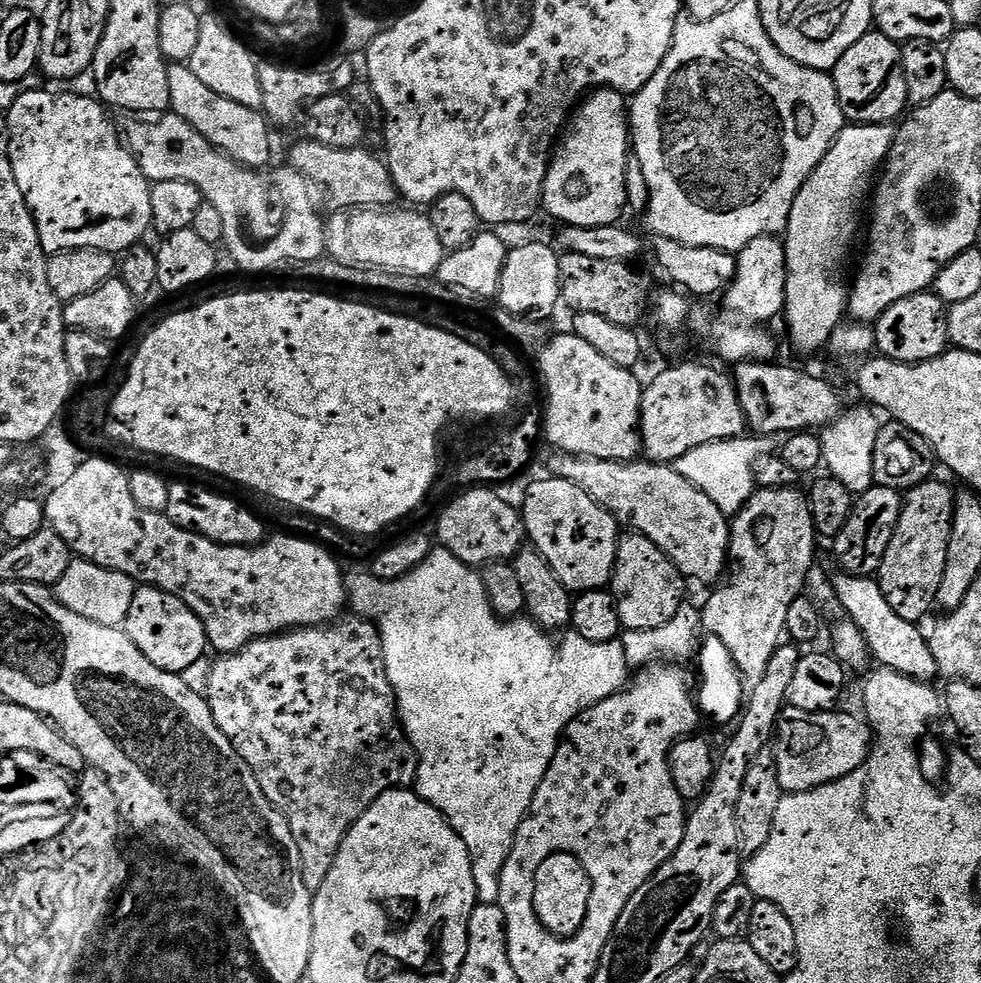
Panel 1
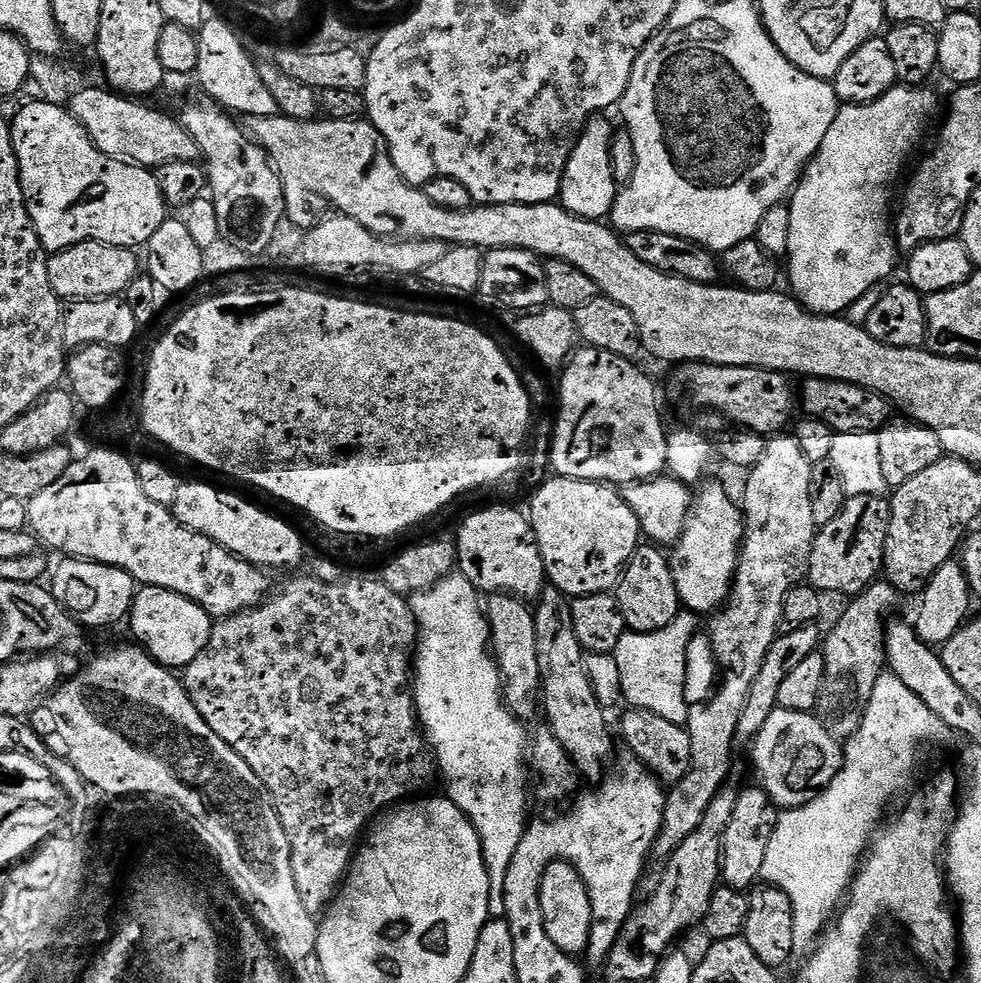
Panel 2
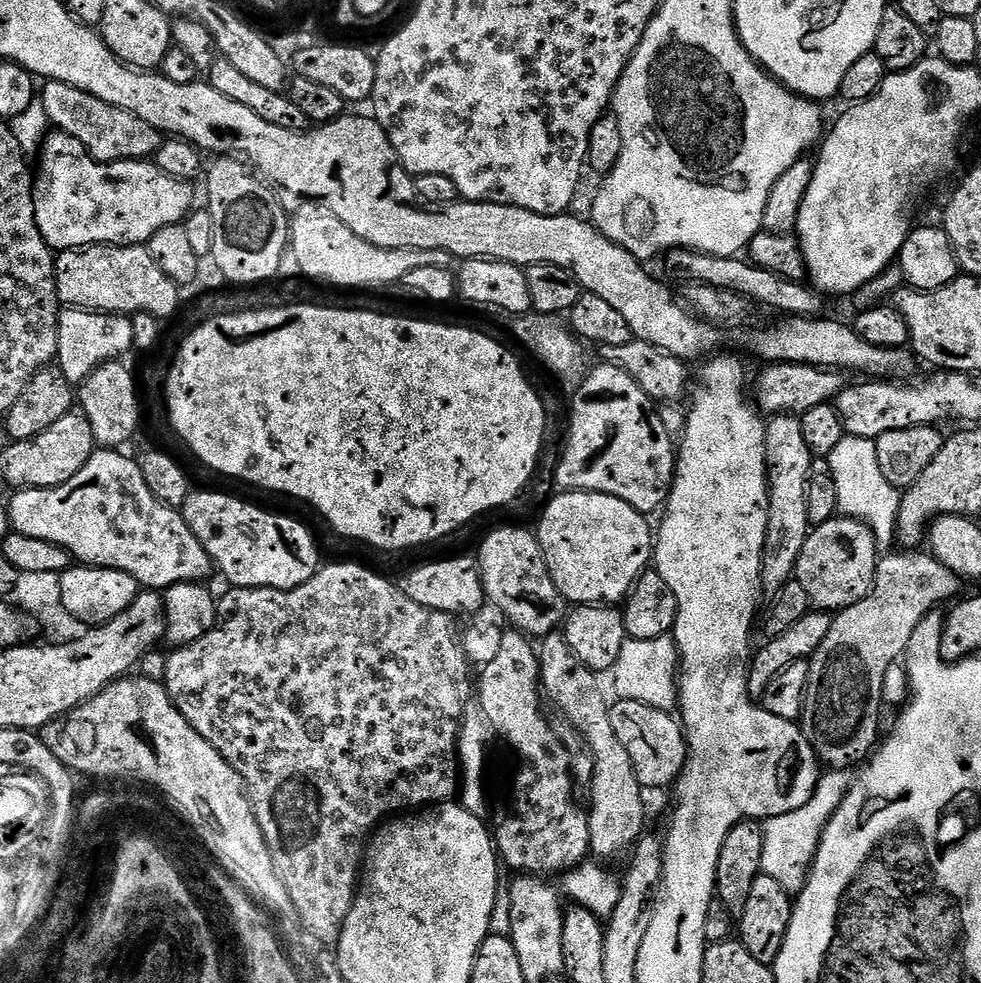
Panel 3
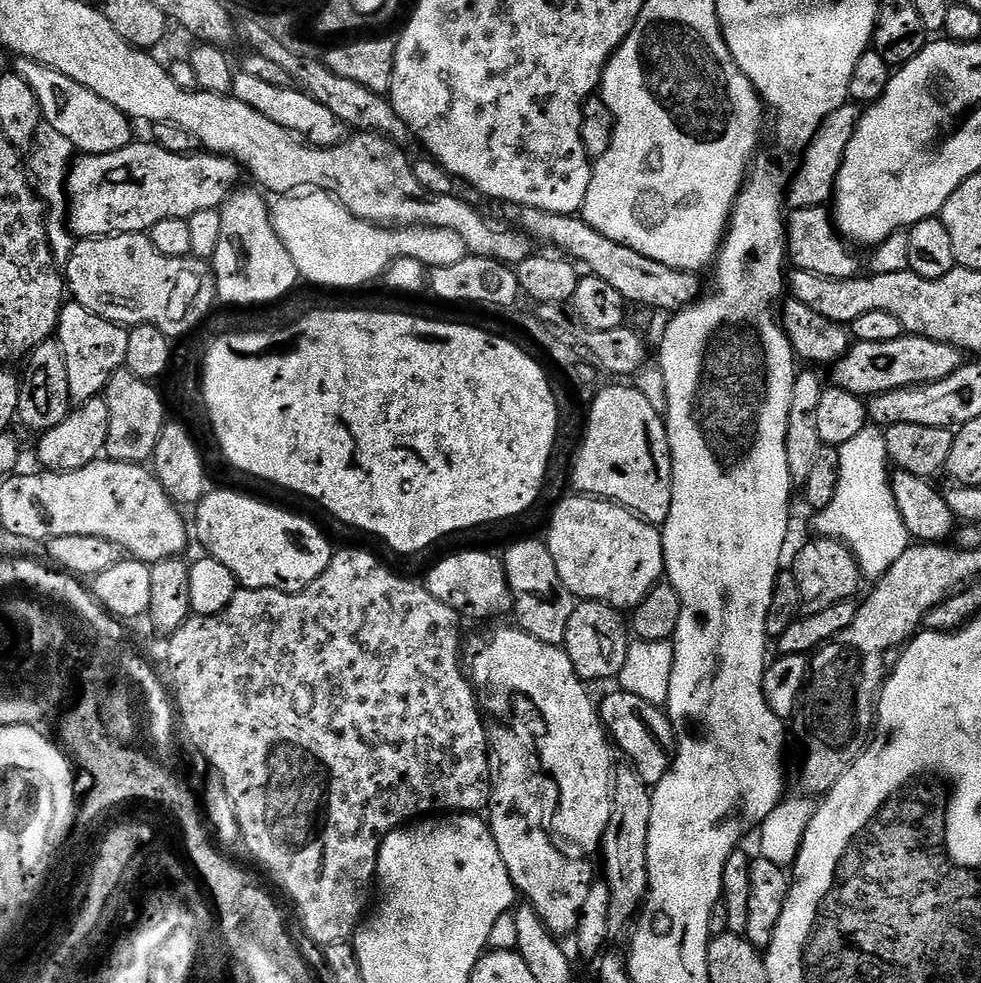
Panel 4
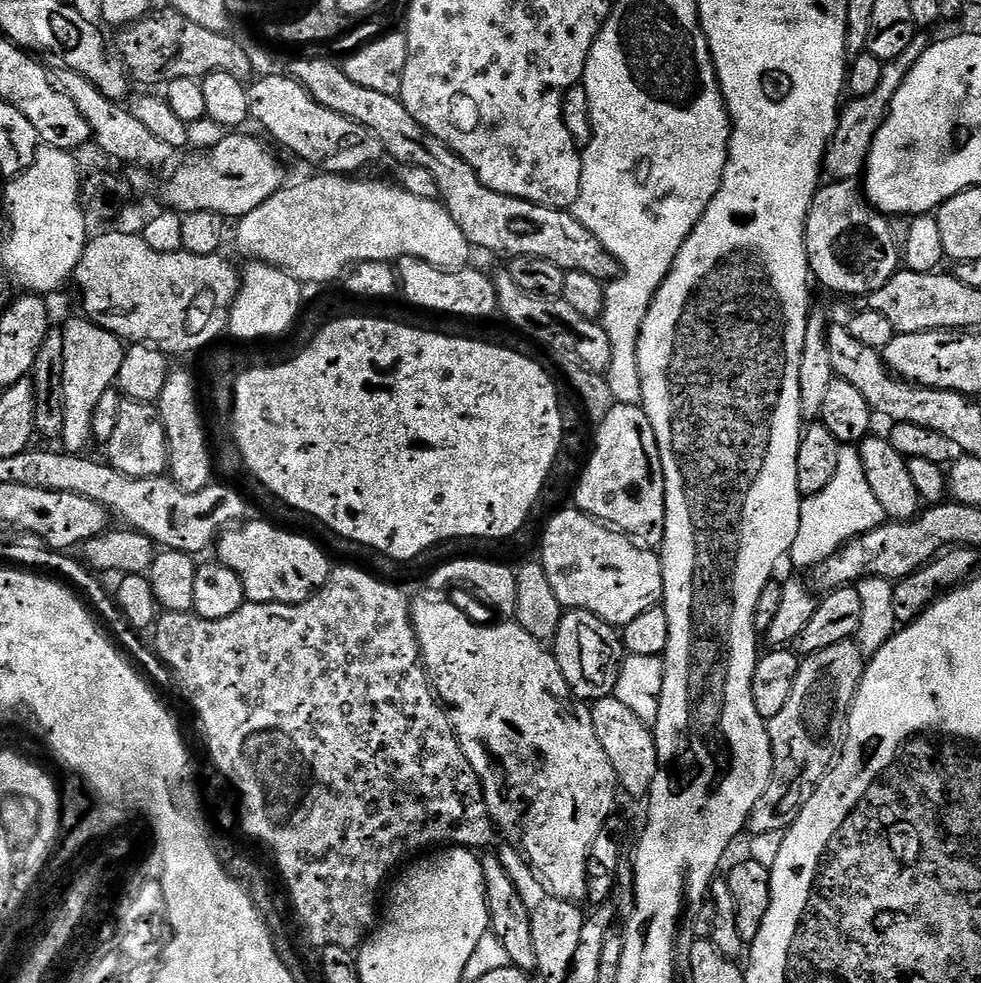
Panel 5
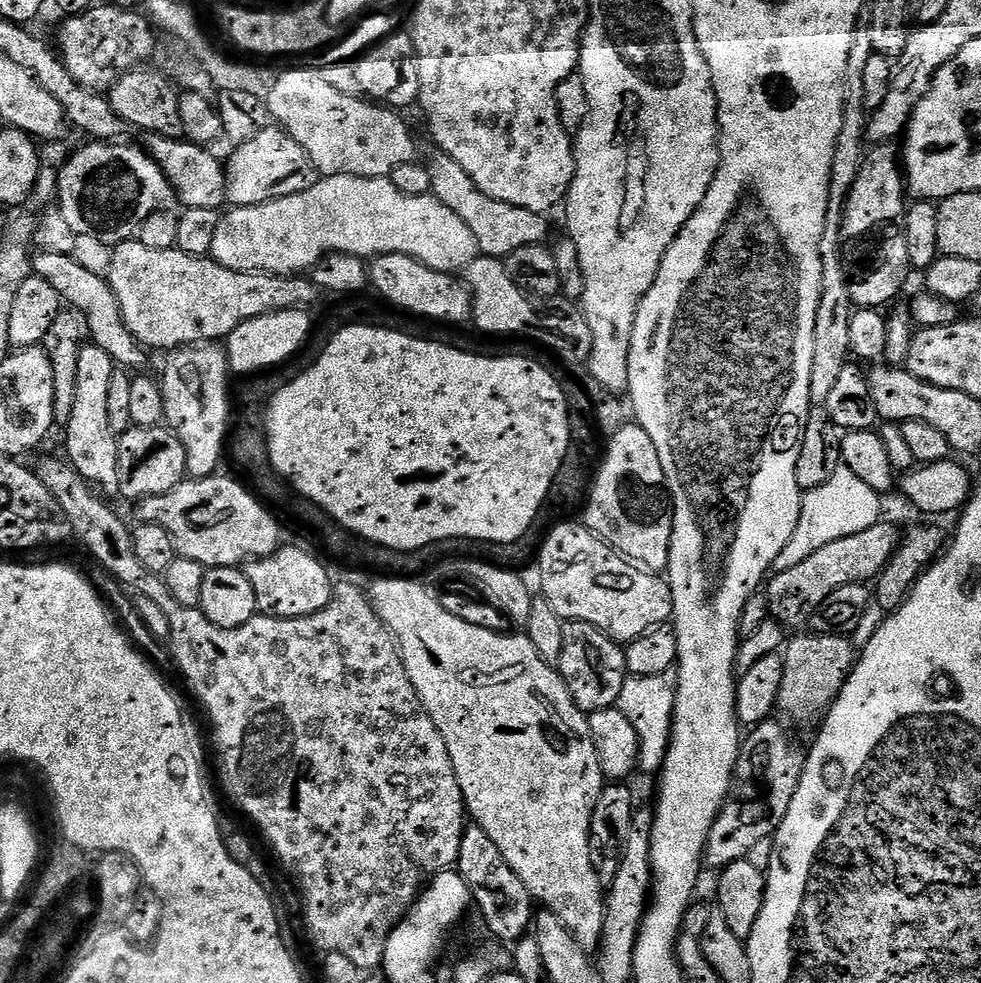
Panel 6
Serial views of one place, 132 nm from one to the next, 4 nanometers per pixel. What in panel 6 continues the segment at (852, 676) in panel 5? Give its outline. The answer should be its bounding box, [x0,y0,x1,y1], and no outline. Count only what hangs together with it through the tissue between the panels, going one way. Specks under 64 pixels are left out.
[703,722,805,870]

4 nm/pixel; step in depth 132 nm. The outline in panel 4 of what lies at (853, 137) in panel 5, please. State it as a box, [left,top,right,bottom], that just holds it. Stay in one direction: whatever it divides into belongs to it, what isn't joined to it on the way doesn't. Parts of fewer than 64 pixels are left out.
[784,102,859,213]

